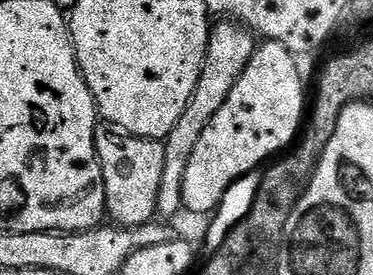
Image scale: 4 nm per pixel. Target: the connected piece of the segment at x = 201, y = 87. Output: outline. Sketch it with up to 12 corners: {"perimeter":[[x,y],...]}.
{"perimeter":[[242,24],[208,33],[198,86],[162,143],[157,213],[184,208],[182,178],[202,130],[258,47]]}

